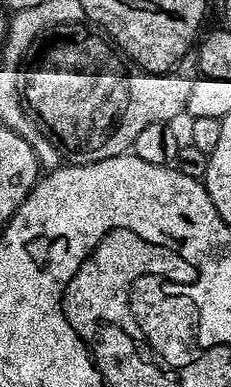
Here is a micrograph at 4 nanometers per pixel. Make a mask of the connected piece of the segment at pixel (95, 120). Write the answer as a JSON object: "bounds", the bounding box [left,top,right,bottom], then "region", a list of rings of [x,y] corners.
{"bounds":[22,26,192,164],"region":[[[76,26],[69,27],[65,31],[68,32],[64,36],[65,44],[54,45],[45,54],[44,65],[34,69],[29,76],[27,73],[26,87],[22,92],[25,101],[30,105],[31,115],[36,118],[58,115],[68,100],[68,112],[74,119],[80,120],[81,128],[81,132],[74,133],[69,138],[68,145],[65,143],[62,148],[63,155],[71,163],[93,164],[106,158],[123,156],[131,149],[132,140],[138,138],[138,134],[146,130],[146,126],[172,122],[175,121],[175,116],[185,115],[192,90],[191,75],[187,76],[181,70],[163,74],[137,70],[103,35],[91,36],[90,33],[79,32],[78,29]]]}

